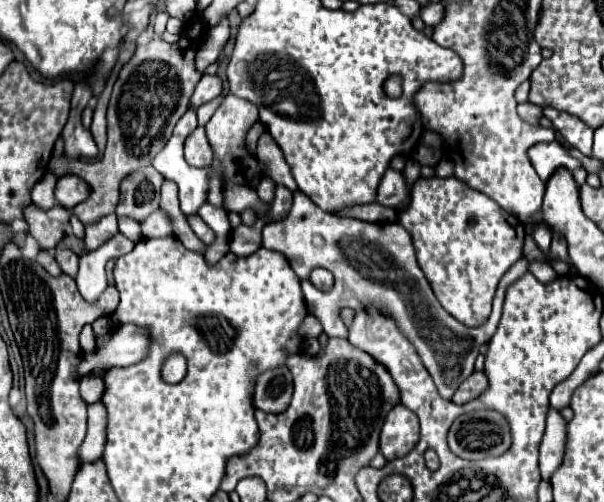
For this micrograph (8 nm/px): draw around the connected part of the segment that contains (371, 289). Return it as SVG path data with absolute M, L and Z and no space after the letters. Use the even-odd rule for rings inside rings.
M296 191L290 213L284 219L276 223L268 223L264 227L262 247L282 253L296 275L310 275L310 271L316 267L324 267L334 275L336 283L328 293L318 291L308 279L302 279L302 293L308 313L322 323L324 333L328 337L346 337L346 325L338 317L340 309L344 307L358 309L358 307L376 305L378 309L392 313L400 331L416 347L424 367L432 375L438 393L444 399L452 399L460 383L472 375L480 345L488 341L498 328L506 287L528 271L528 261L522 257L508 271L508 275L502 277L493 299L490 319L482 327L468 329L466 325L456 321L450 313L446 313L438 303L438 299L434 297L432 287L416 261L412 237L400 223L386 223L386 225L366 223L352 217L324 213L318 205L306 199L302 191ZM468 335L470 335L470 351L468 351Z

